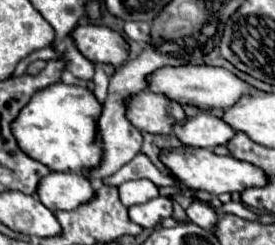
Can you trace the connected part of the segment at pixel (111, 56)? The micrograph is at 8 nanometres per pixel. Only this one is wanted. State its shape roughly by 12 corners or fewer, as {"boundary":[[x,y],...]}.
{"boundary":[[103,25],[73,29],[73,41],[93,63],[123,67],[129,43]]}

